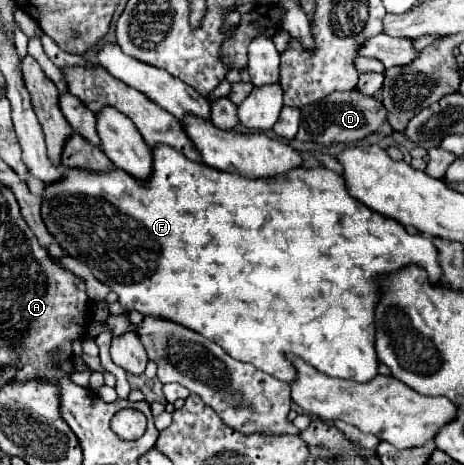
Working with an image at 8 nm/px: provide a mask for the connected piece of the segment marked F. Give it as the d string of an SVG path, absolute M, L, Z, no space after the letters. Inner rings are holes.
M156 146L152 154L154 154L154 174L146 184L138 180L134 182L134 178L130 178L130 174L122 170L114 170L106 174L88 174L88 170L64 170L66 178L62 182L48 184L42 198L42 218L50 234L72 258L82 260L100 282L110 284L110 288L120 296L120 304L126 308L126 314L130 308L134 308L142 314L152 314L152 316L178 322L190 330L196 330L204 338L216 342L232 358L248 362L282 382L294 382L296 378L296 370L288 362L286 354L304 358L316 370L332 378L368 382L370 378L378 376L378 356L374 348L374 340L376 340L374 308L380 302L380 282L378 282L380 276L390 276L392 272L398 272L406 266L420 266L428 272L428 280L432 284L442 282L442 268L436 256L438 250L432 246L430 238L420 234L410 236L400 222L394 222L382 214L374 214L374 210L370 210L368 206L362 206L362 202L352 198L350 192L346 190L344 178L324 166L310 168L310 170L294 168L286 176L276 176L268 180L262 180L262 178L250 180L240 174L230 174L230 172L210 168L206 164L192 162L170 146Z

